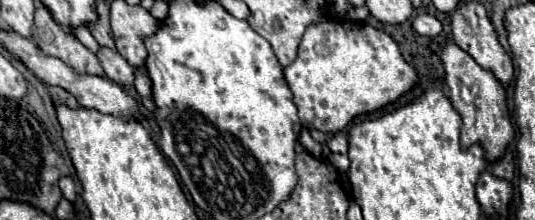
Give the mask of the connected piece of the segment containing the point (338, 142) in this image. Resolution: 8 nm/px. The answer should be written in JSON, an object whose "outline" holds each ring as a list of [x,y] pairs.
{"outline":[[[335,134],[329,142],[329,150],[331,152],[339,152],[339,154],[347,154],[347,138],[343,134]]]}

